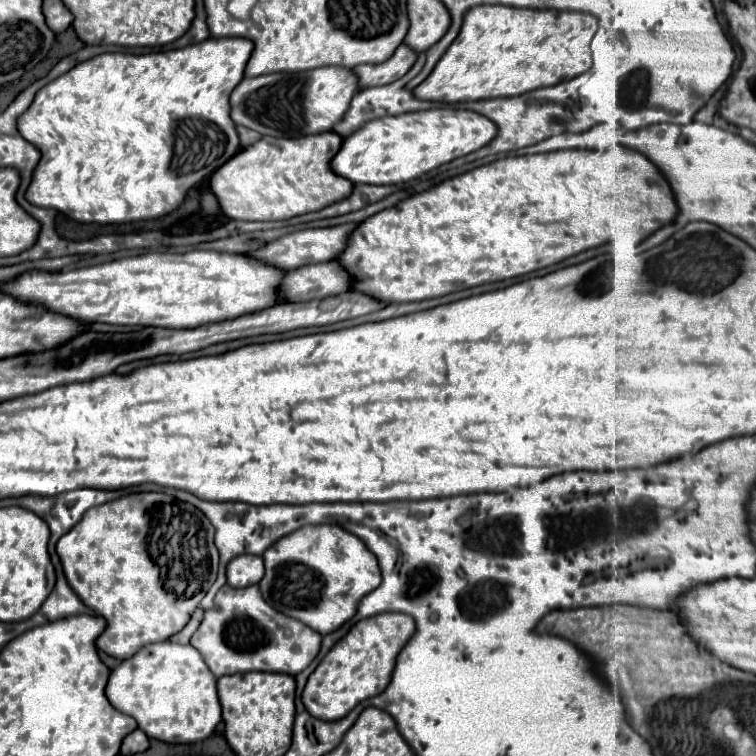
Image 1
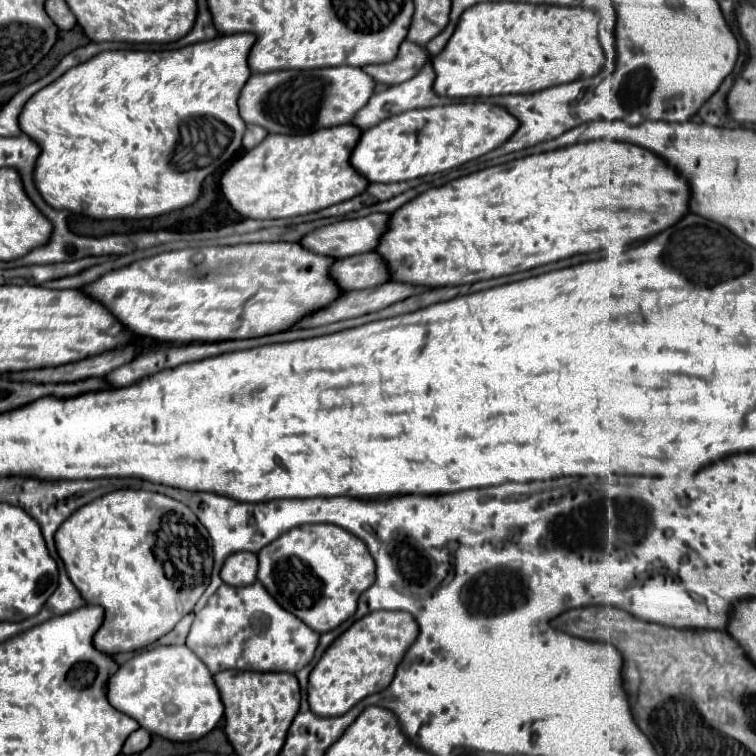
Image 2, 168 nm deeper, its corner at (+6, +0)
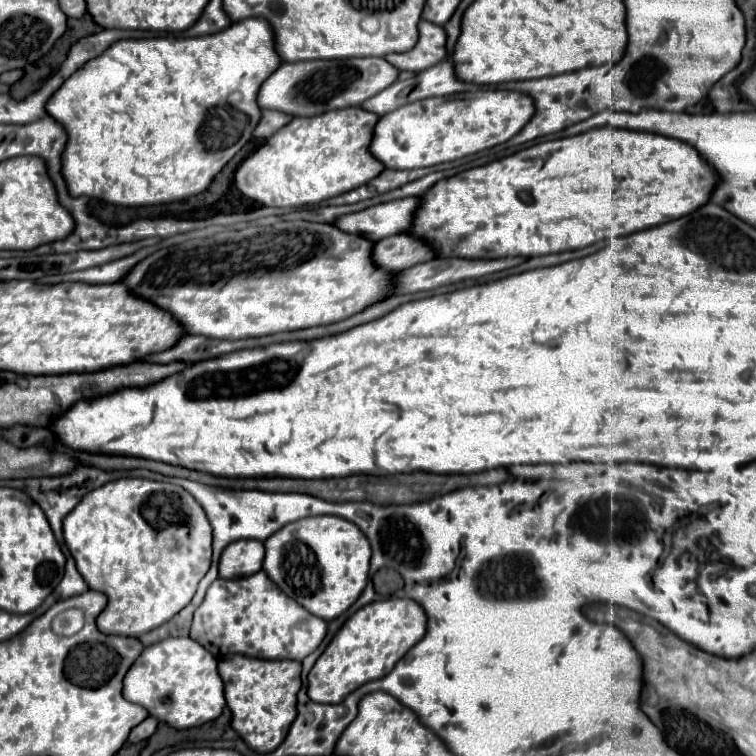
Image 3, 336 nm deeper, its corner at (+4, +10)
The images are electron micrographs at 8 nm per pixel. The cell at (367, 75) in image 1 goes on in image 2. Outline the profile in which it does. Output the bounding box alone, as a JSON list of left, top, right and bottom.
[363,41,427,85]

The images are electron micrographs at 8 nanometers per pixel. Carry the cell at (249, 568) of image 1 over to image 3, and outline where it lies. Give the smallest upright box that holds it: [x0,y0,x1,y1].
[219,539,265,579]

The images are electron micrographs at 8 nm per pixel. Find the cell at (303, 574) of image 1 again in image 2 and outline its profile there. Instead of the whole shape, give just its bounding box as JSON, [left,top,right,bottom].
[257,525,375,633]

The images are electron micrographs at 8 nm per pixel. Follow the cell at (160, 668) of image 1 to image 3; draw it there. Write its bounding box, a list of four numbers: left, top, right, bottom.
[123,637,223,729]

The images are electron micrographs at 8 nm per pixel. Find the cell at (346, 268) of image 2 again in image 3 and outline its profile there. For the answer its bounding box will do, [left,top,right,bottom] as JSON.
[373,233,435,271]

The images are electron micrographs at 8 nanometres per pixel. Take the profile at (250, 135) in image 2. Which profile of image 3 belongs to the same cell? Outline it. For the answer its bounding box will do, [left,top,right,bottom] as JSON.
[253,109,293,139]

